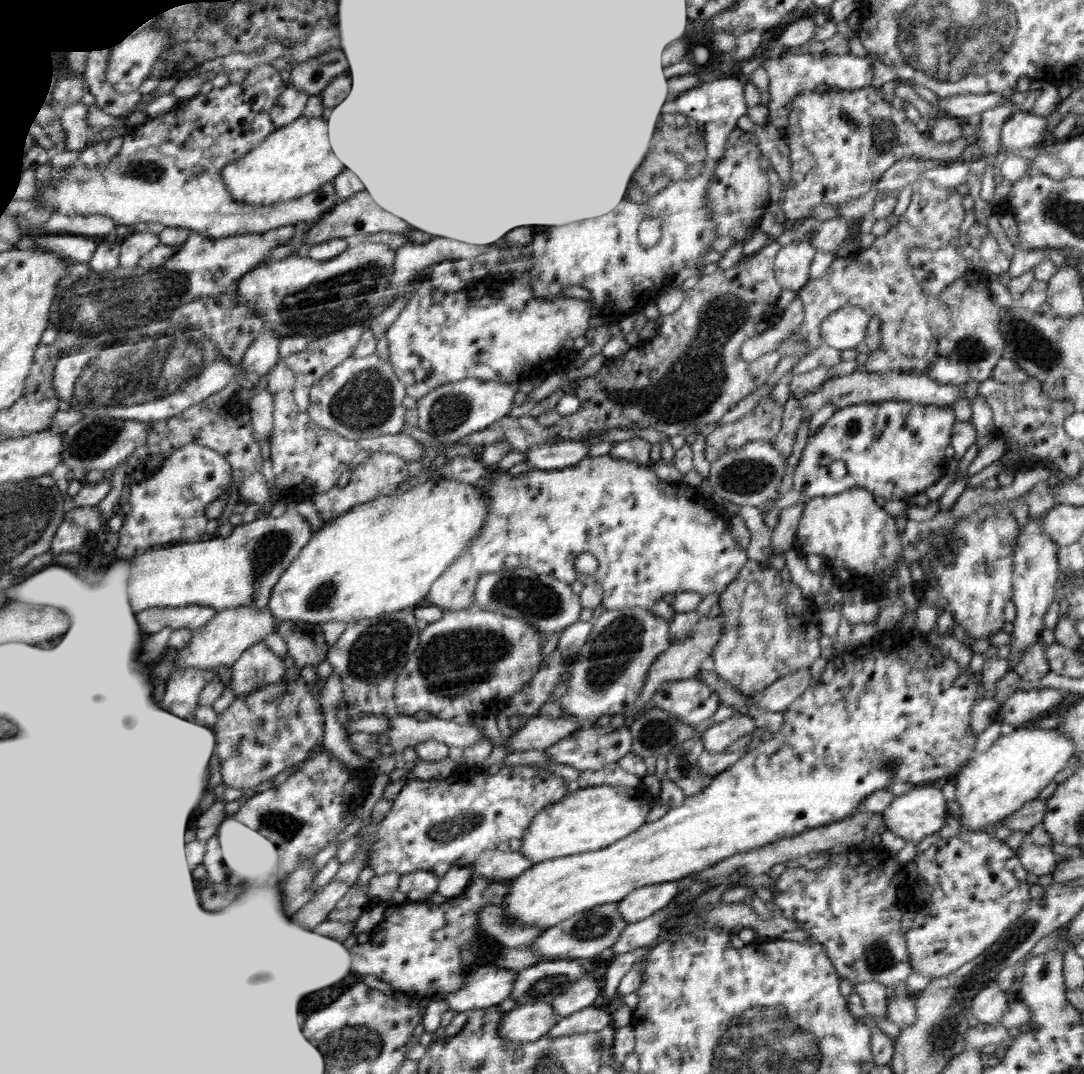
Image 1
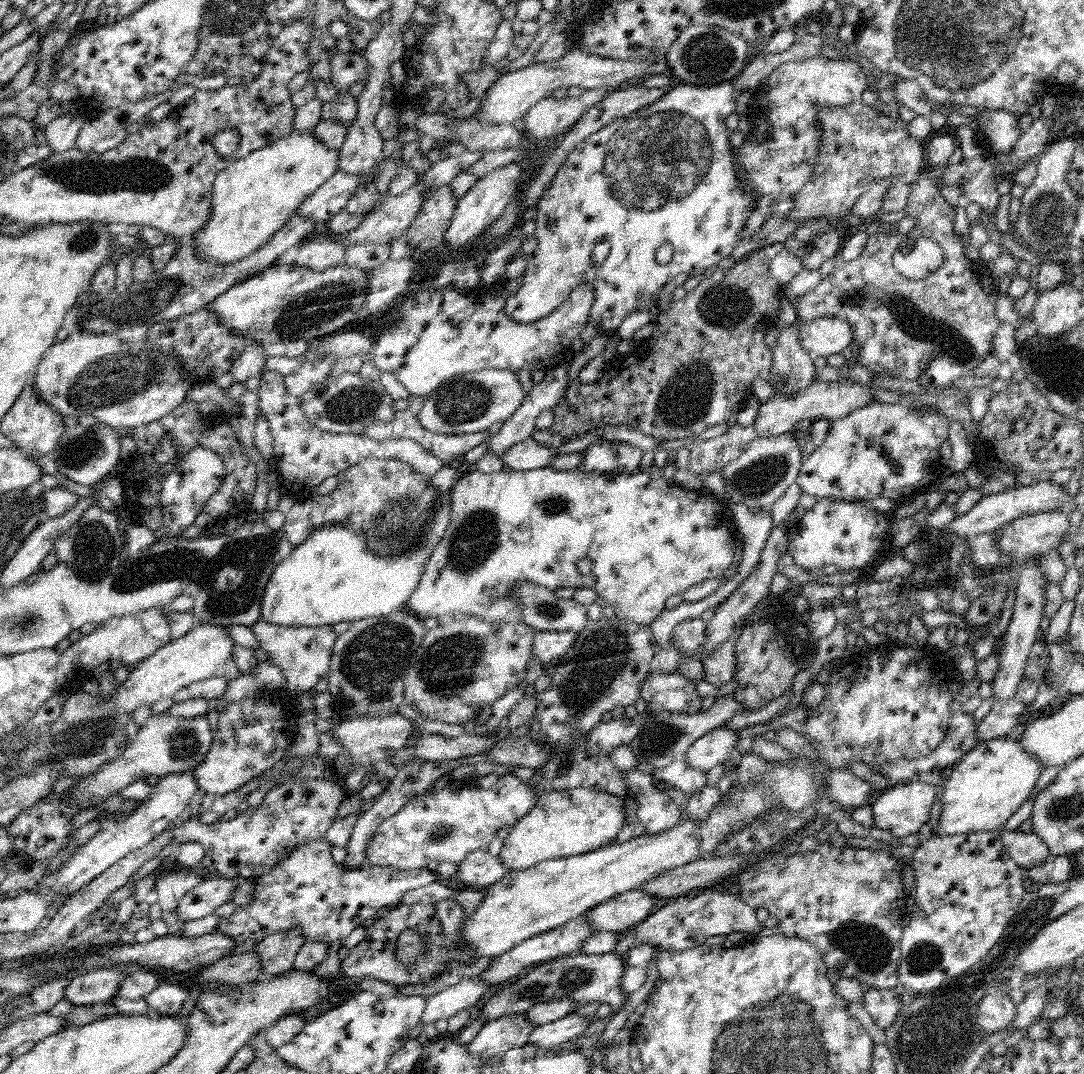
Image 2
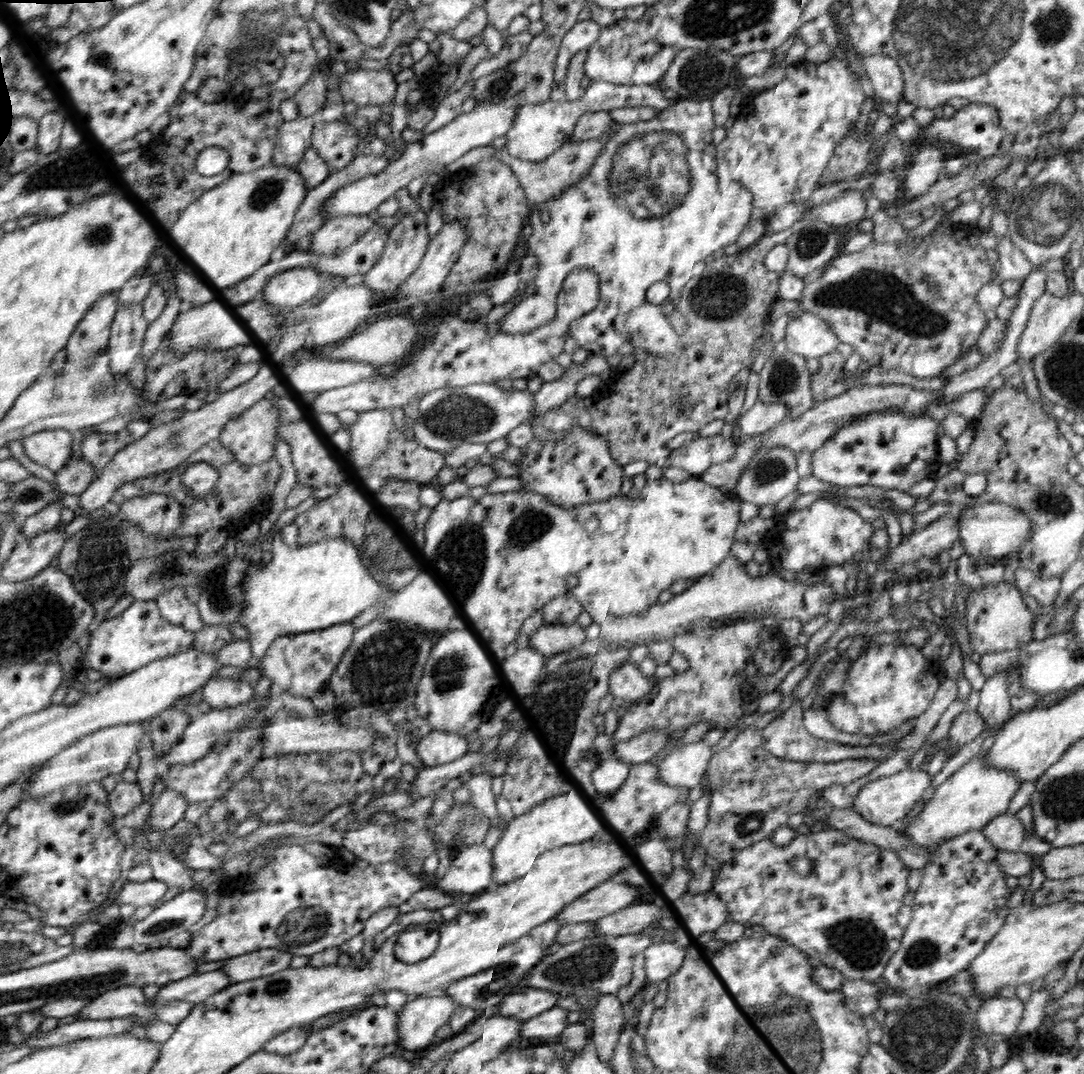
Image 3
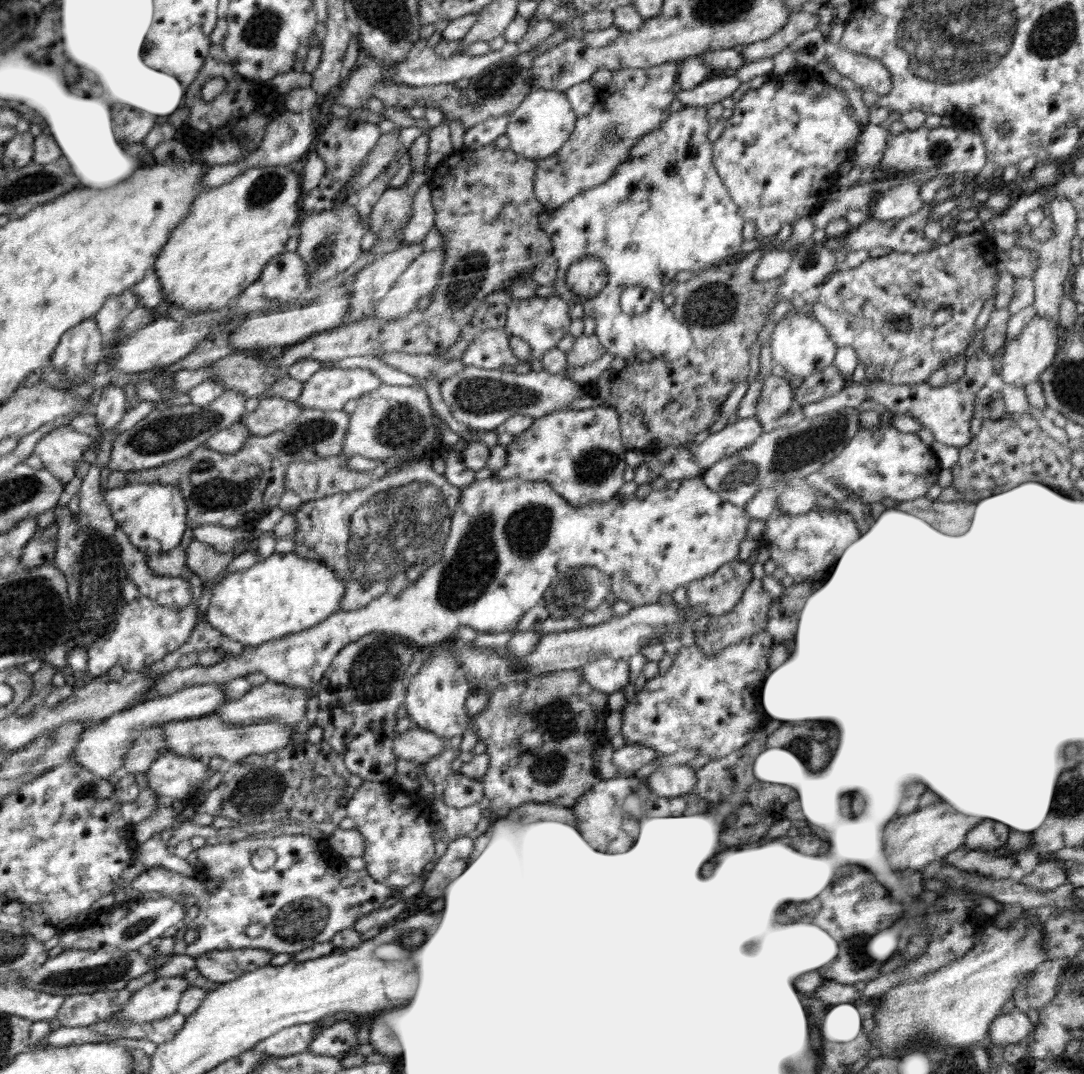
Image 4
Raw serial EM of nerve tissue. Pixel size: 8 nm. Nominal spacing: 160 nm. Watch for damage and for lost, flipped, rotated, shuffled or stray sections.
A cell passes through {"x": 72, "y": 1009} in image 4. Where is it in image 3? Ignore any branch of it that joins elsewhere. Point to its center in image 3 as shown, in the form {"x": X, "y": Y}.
{"x": 126, "y": 1002}

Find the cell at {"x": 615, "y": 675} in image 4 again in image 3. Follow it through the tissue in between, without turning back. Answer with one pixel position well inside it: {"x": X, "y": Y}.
{"x": 626, "y": 682}

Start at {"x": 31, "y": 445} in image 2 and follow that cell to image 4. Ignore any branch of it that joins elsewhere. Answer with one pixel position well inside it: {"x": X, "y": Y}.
{"x": 62, "y": 449}

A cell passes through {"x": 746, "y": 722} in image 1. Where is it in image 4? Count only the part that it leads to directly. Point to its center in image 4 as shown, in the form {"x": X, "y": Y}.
{"x": 671, "y": 782}

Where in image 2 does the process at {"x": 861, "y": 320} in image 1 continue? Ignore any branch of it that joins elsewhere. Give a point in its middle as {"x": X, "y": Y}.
{"x": 826, "y": 336}

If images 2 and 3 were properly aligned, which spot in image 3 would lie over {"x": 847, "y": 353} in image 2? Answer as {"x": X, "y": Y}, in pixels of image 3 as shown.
{"x": 847, "y": 346}

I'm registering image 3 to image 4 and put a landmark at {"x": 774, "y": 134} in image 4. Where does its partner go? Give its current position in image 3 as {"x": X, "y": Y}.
{"x": 774, "y": 127}

